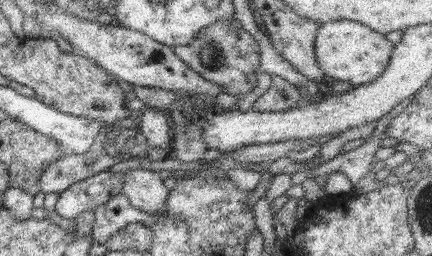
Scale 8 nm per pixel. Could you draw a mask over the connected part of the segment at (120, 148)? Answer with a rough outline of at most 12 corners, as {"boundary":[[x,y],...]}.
{"boundary":[[135,117],[99,131],[86,153],[61,156],[39,179],[40,191],[62,193],[69,185],[115,163],[147,152]]}

